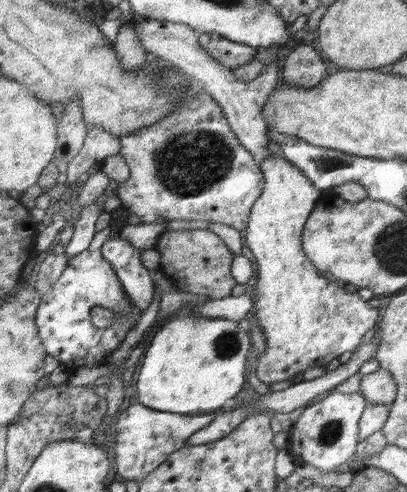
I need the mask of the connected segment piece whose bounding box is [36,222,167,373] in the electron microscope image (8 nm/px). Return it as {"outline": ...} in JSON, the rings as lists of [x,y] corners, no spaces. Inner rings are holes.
{"outline":[[[162,222],[128,224],[120,230],[107,229],[96,232],[90,246],[84,252],[66,261],[68,266],[62,276],[54,282],[52,290],[44,295],[36,321],[46,352],[58,359],[60,364],[67,366],[70,373],[74,373],[80,366],[103,362],[120,346],[127,333],[136,326],[144,314],[135,310],[135,306],[131,306],[121,279],[114,272],[110,261],[104,258],[102,248],[105,242],[117,236],[128,241],[132,247],[145,251],[154,248],[157,238],[166,229],[167,222]],[[94,306],[103,306],[119,314],[113,326],[97,328],[93,324],[90,310]]]}

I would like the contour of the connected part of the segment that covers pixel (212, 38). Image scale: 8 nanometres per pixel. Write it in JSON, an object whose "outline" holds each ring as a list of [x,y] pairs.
{"outline":[[[203,33],[200,36],[200,43],[210,57],[230,71],[244,67],[256,57],[257,48],[228,40],[216,33]]]}

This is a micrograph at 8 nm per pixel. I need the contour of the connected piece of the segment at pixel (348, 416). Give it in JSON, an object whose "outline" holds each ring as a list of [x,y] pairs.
{"outline":[[[328,392],[305,407],[296,424],[290,426],[285,449],[297,465],[309,464],[322,473],[336,471],[357,452],[361,416],[369,405],[360,392]]]}

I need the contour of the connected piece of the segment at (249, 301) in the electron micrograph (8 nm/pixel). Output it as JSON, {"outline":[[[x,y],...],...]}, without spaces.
{"outline":[[[246,293],[226,299],[210,299],[207,303],[191,309],[190,313],[200,316],[240,321],[253,308],[253,298]]]}

